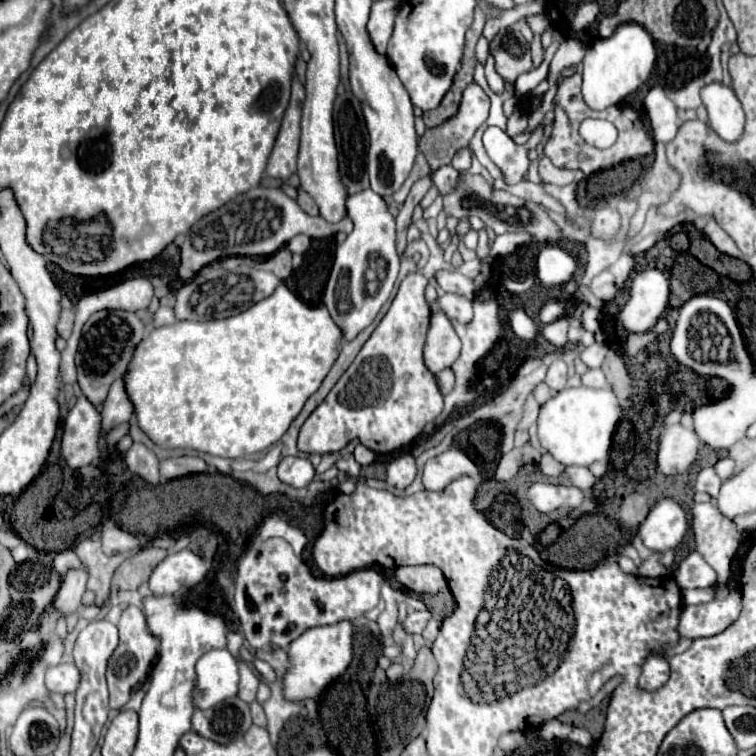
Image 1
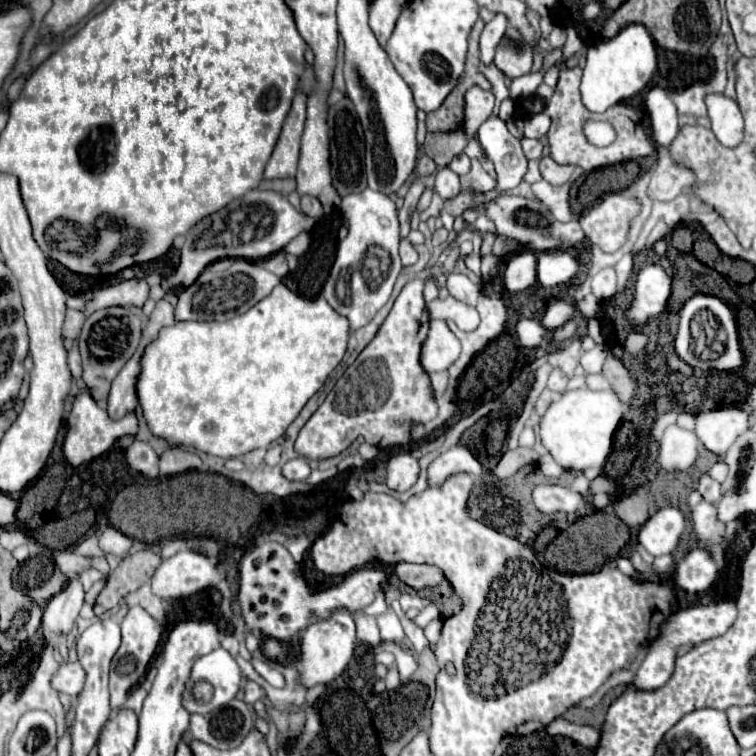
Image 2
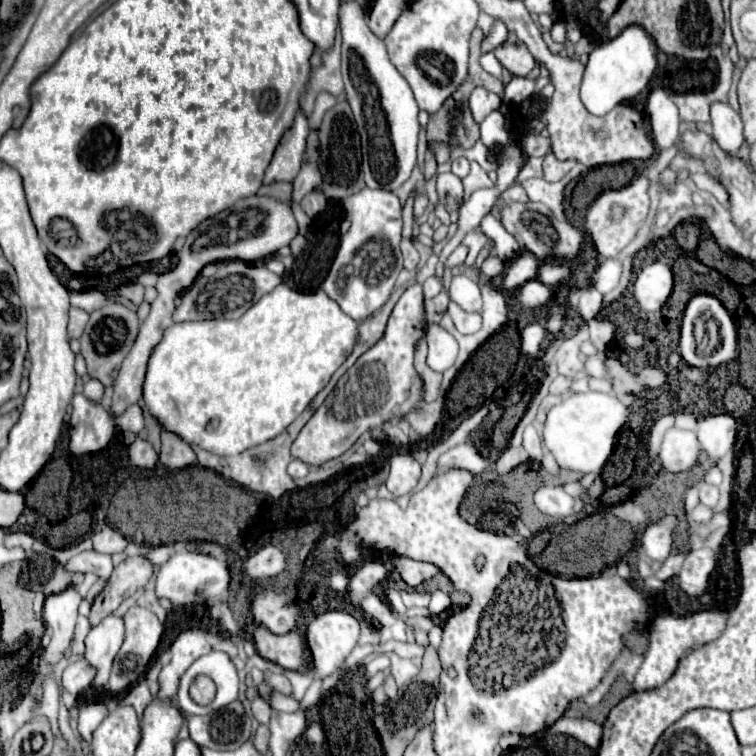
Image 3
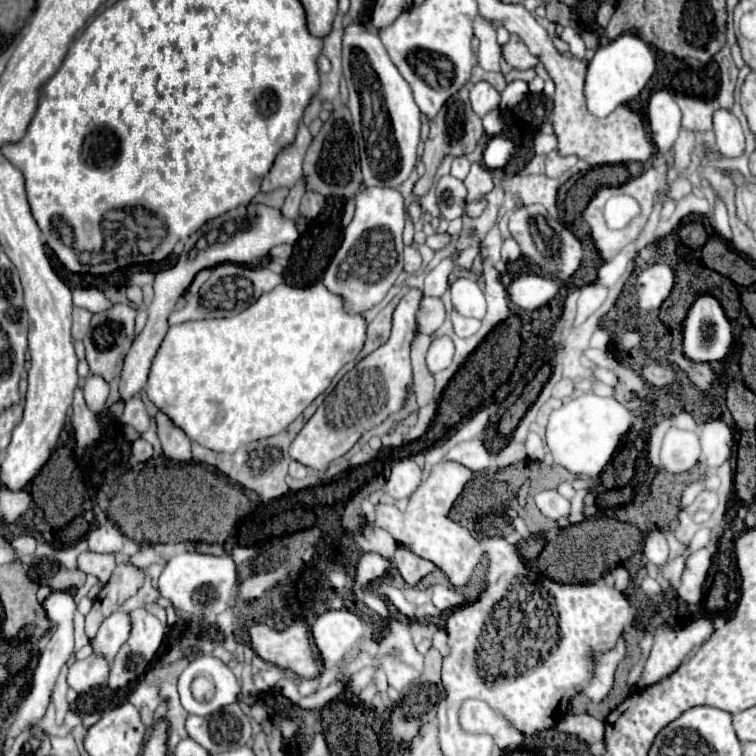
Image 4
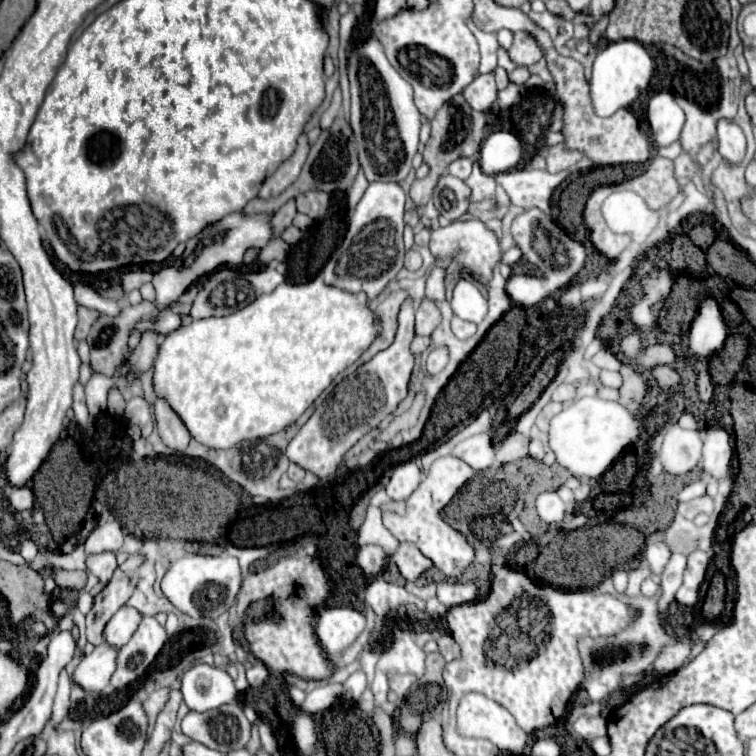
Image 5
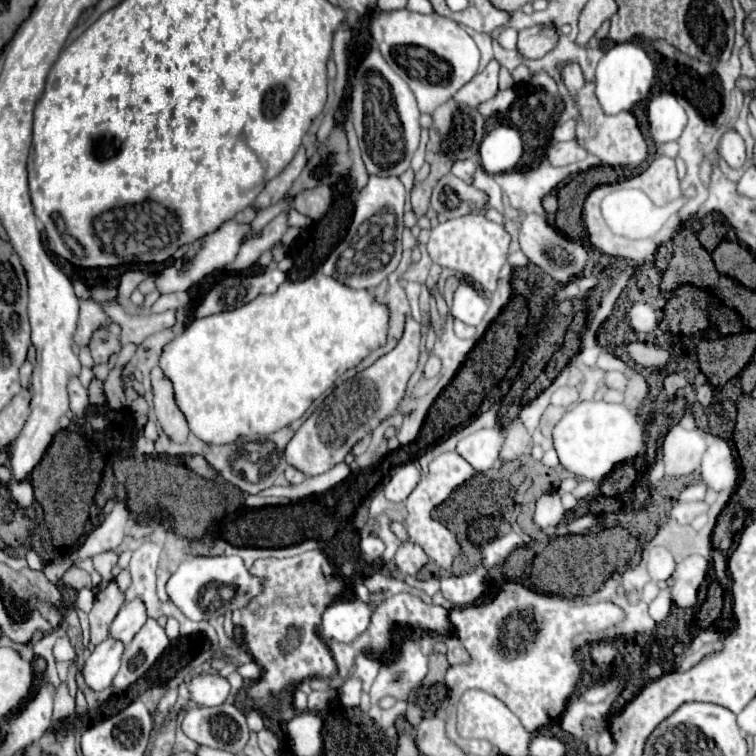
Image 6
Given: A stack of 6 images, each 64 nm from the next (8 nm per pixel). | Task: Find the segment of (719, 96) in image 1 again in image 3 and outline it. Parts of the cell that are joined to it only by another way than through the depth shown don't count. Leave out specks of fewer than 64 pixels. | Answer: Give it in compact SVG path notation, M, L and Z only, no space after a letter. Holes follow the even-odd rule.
M712 102L710 118L714 128L714 140L726 152L736 154L744 144L742 134L742 118L728 102Z

